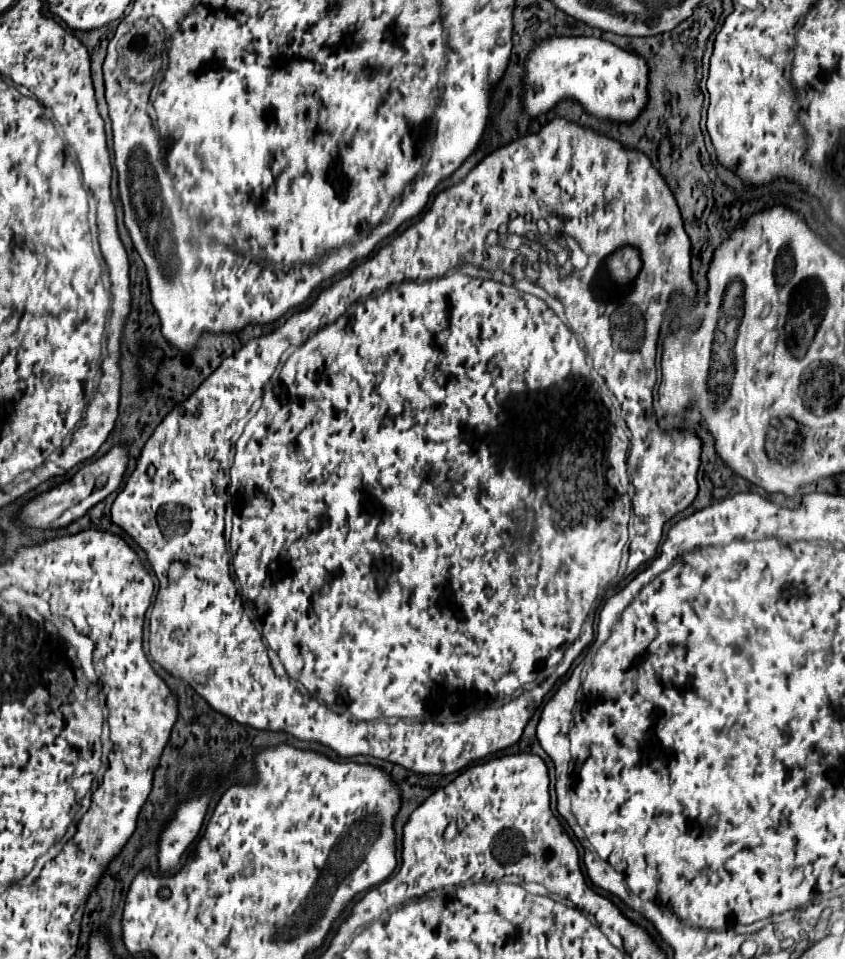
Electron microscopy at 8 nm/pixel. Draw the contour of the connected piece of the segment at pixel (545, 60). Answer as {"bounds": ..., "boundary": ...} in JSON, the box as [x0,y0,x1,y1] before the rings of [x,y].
{"bounds":[524,37,648,121],"boundary":[[[552,37],[542,41],[526,61],[524,107],[530,117],[550,111],[562,99],[576,99],[596,115],[614,121],[632,121],[646,105],[648,65],[640,55],[628,53],[608,41],[592,37]]]}

